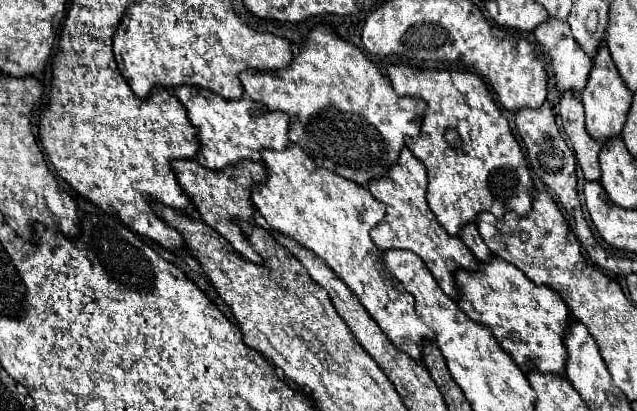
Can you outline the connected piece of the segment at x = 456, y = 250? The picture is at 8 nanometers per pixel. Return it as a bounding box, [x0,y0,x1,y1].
[368,147,478,301]

